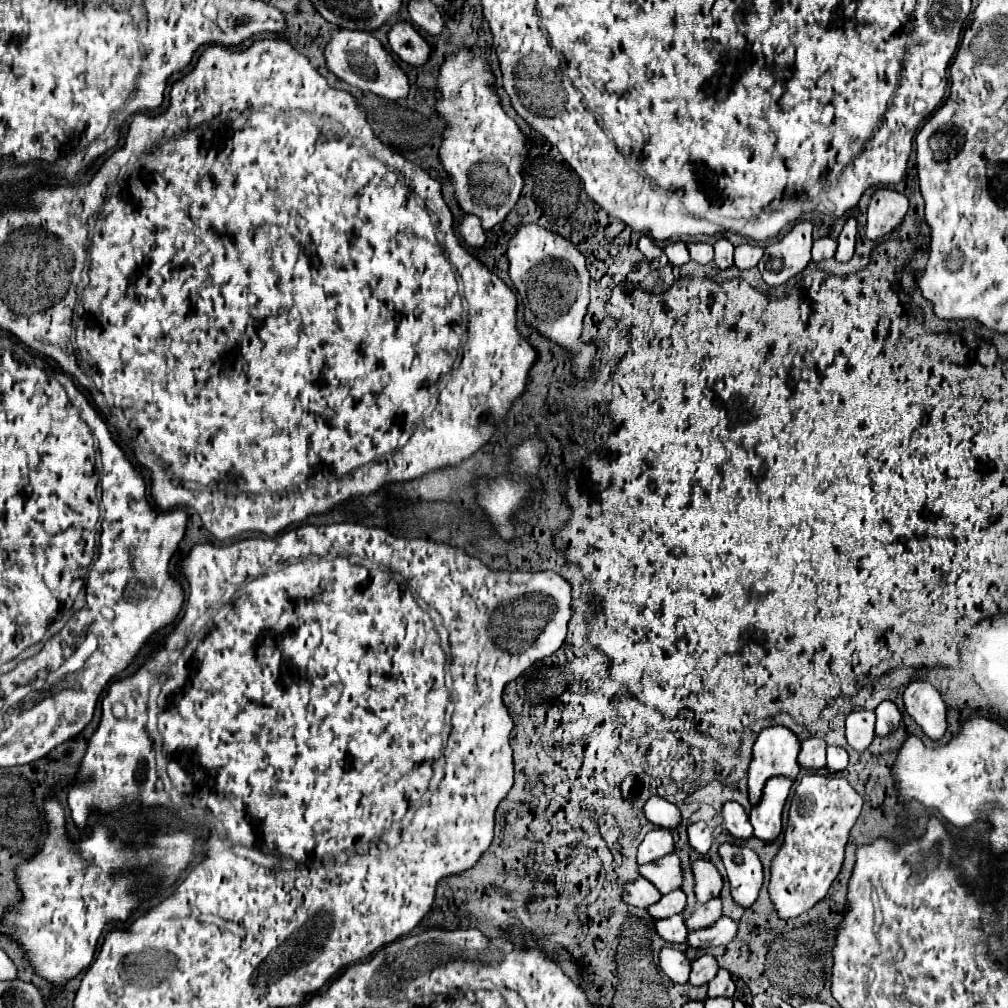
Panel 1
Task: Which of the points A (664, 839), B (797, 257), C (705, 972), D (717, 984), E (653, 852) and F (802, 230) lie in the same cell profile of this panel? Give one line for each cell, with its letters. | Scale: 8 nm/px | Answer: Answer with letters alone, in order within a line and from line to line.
A E
B F
C
D

